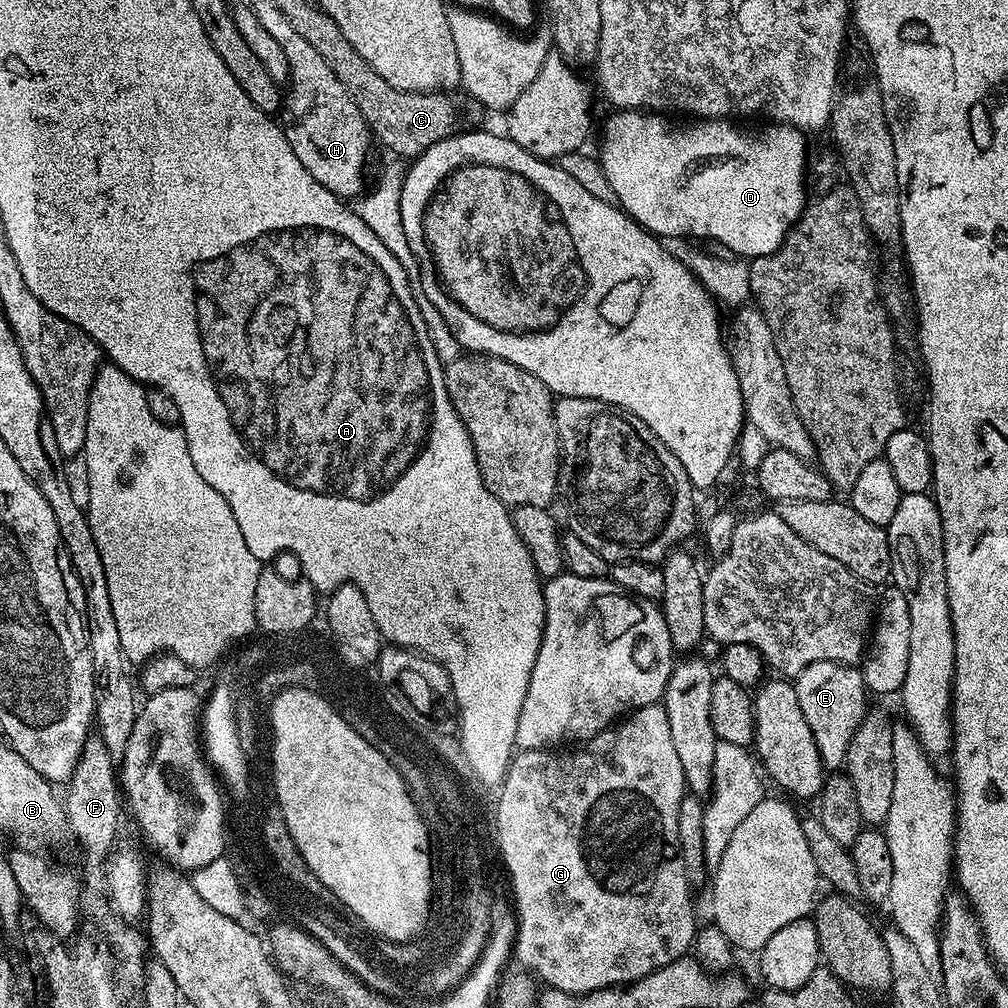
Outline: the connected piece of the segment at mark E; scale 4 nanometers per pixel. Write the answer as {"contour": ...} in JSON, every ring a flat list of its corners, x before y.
{"contour":[[836,661,814,662,794,677,794,683,798,703,802,706,802,714,806,714,806,723,810,726,810,734,814,734,814,742,818,742,818,754,825,769,843,769,850,742,870,710,870,691,864,684,861,669]]}

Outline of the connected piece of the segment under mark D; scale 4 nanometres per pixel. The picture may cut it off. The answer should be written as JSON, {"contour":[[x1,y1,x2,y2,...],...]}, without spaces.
{"contour":[[616,110,613,116,604,124,604,137,600,140,600,152,598,159,600,168,604,171,606,182,610,182,610,190,616,195,615,203,623,208,633,220,637,220,642,227,647,228,653,236,663,238,666,236,683,236,700,240,713,240,716,246,728,248,737,257,755,258,757,256,769,256,786,238,786,234,796,223,796,220,804,213,806,199,804,200,804,167,809,167,808,144,805,133,798,128,791,128,788,124,769,123,769,128,760,128,757,132,751,132,748,128,739,128,739,123,729,122,724,118,700,118,696,124,675,124,672,119,664,114,657,114,652,110]]}

